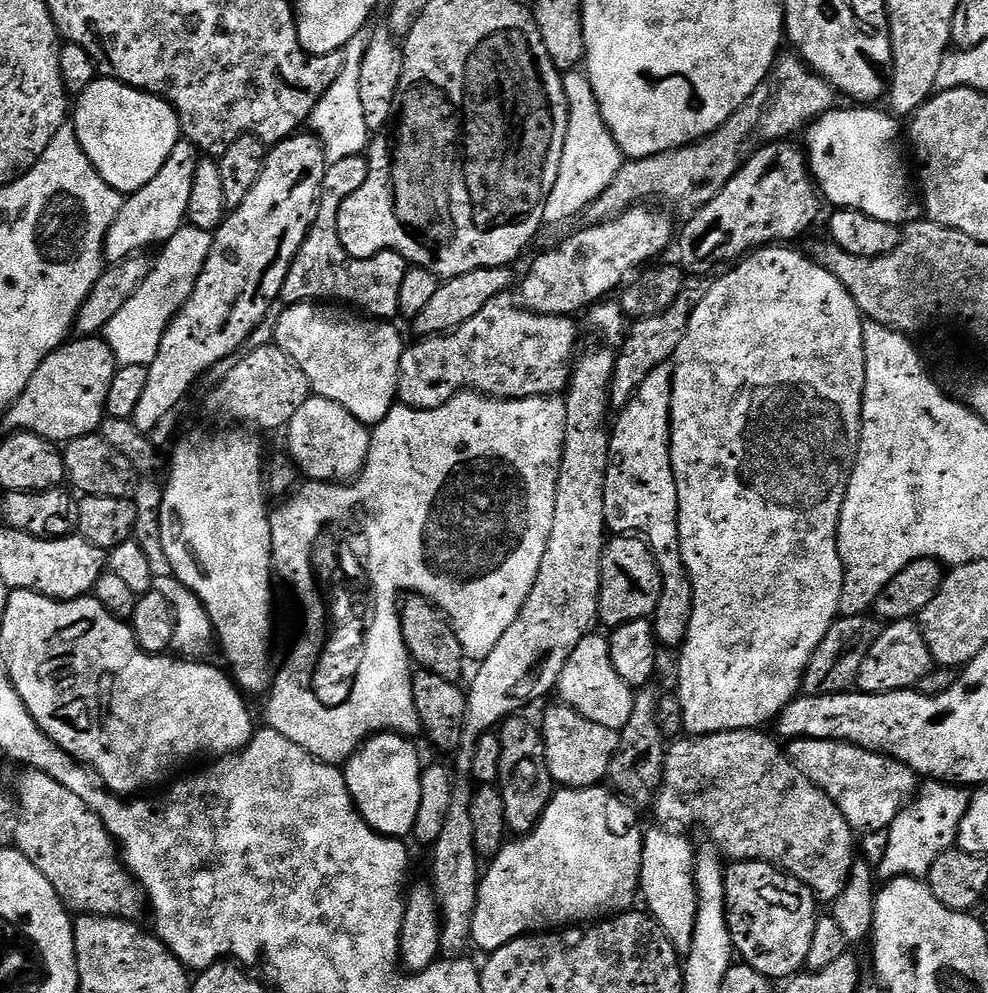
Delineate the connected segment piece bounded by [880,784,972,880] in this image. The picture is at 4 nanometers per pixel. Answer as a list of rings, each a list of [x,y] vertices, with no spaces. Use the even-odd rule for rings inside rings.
[[[945,784],[938,786],[938,788],[925,787],[921,789],[920,798],[916,799],[915,797],[902,810],[902,813],[898,814],[897,821],[894,822],[893,829],[890,830],[888,839],[885,841],[884,847],[886,848],[880,862],[880,874],[886,878],[884,880],[929,873],[930,866],[938,856],[937,850],[941,848],[944,842],[941,834],[934,831],[936,824],[932,821],[933,818],[942,820],[947,814],[954,813],[956,809],[962,812],[970,807],[972,796],[969,791],[962,788],[954,789]],[[914,821],[921,822],[920,826],[910,824]]]

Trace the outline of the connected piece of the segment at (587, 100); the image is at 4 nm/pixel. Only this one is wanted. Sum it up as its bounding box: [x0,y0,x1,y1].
[548,90,628,218]

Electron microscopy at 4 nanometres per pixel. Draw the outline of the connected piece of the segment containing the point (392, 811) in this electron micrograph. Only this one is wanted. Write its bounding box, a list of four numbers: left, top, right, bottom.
[346,730,430,846]

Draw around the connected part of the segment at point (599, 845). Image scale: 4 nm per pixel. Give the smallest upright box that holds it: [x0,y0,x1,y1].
[476,784,648,954]

